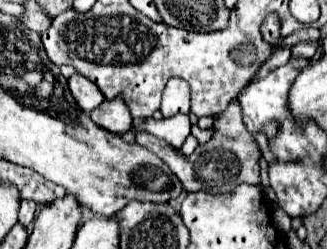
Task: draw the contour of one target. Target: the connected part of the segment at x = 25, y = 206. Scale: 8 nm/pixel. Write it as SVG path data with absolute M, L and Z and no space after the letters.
M31 199L21 200L21 209L19 209L19 221L21 221L23 225L29 225L29 223L33 221L33 217L35 217L35 201L31 201Z

